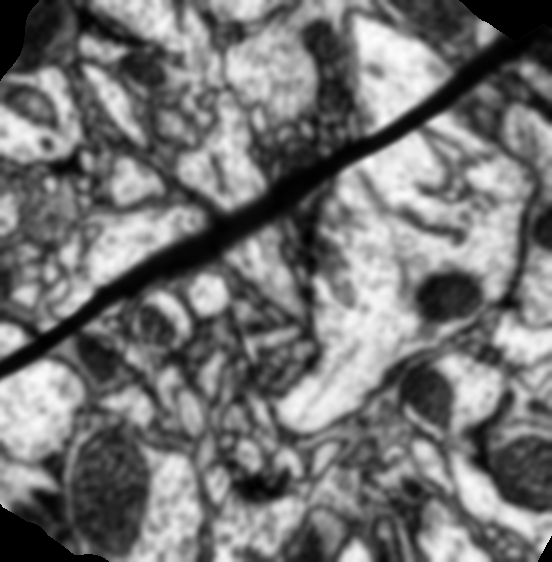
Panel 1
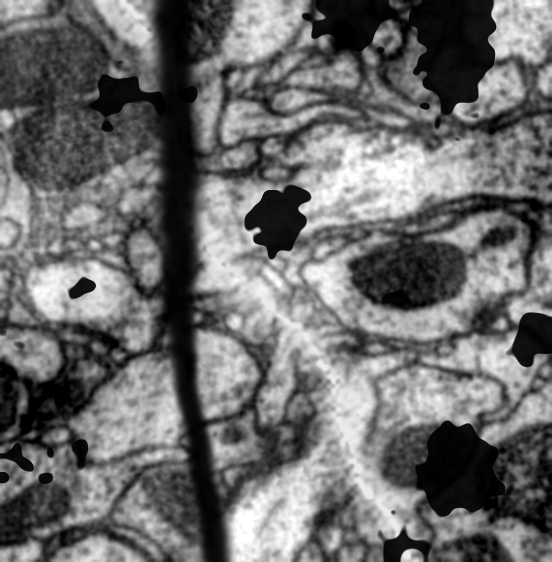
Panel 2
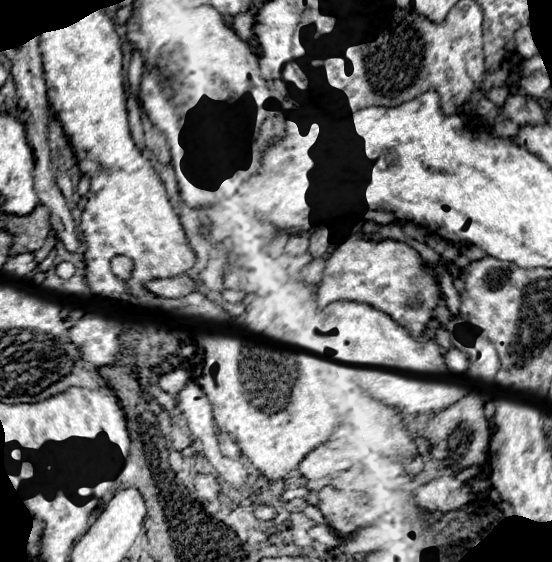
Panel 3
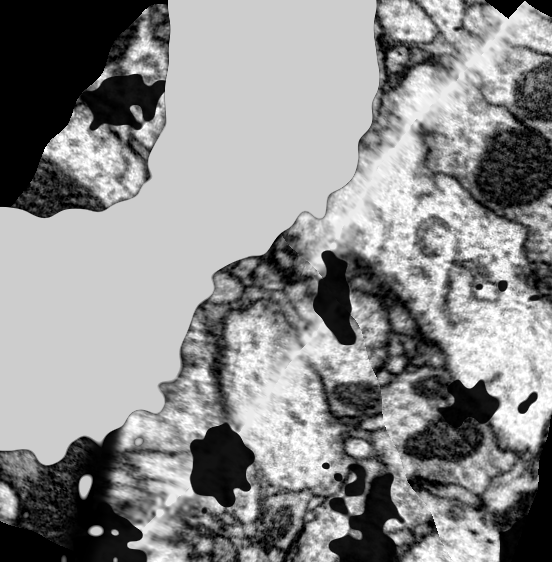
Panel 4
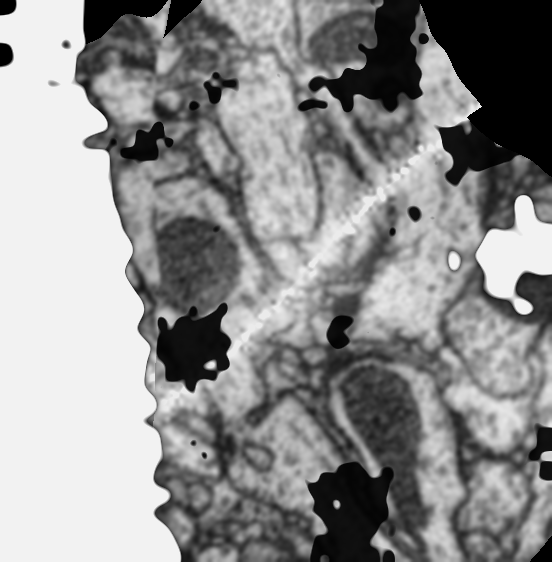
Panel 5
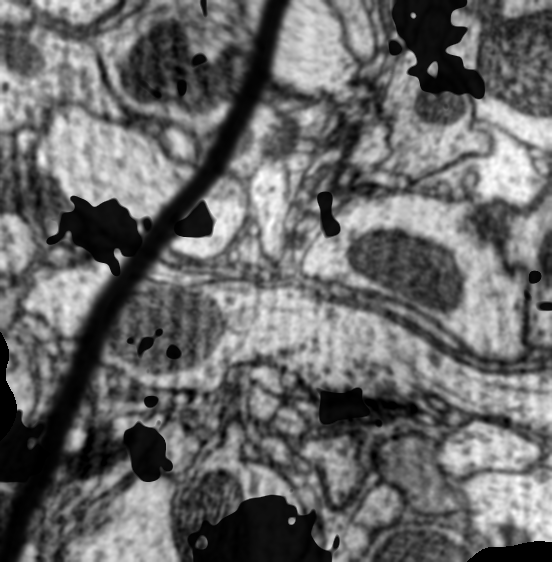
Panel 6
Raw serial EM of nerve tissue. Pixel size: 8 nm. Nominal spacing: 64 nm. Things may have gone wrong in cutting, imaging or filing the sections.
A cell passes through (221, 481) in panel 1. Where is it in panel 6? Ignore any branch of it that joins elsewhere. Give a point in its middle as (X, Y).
(287, 422)

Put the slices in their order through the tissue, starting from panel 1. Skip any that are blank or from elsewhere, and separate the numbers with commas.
1, 4, 3, 5, 2, 6

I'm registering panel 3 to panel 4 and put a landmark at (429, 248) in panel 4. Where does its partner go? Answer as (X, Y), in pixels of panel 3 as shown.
(389, 171)

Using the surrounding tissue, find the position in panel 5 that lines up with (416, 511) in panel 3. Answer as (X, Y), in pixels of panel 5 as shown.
(149, 24)

